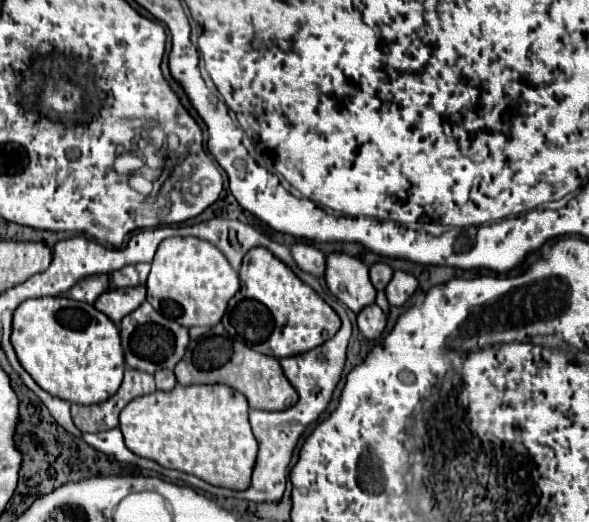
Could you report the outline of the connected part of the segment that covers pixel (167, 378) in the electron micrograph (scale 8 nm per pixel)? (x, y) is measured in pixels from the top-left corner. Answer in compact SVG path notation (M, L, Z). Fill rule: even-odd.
M159 369L155 373L155 383L157 383L157 389L161 391L171 391L175 385L177 385L177 377L173 371L169 369Z

